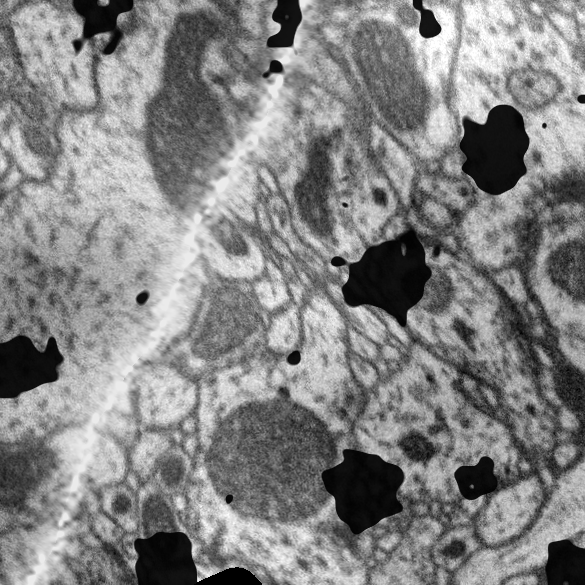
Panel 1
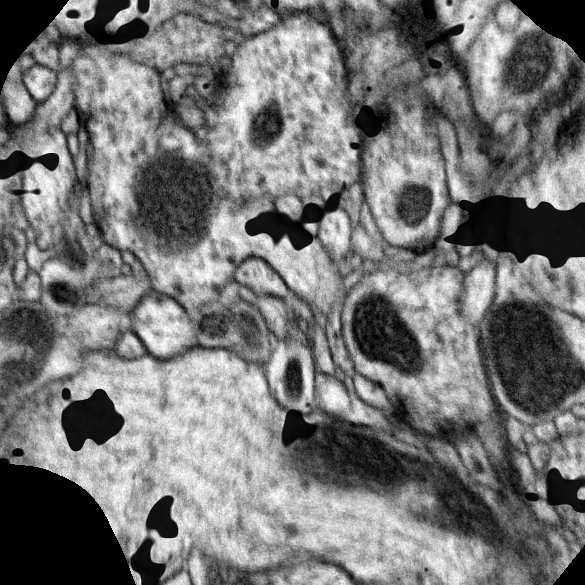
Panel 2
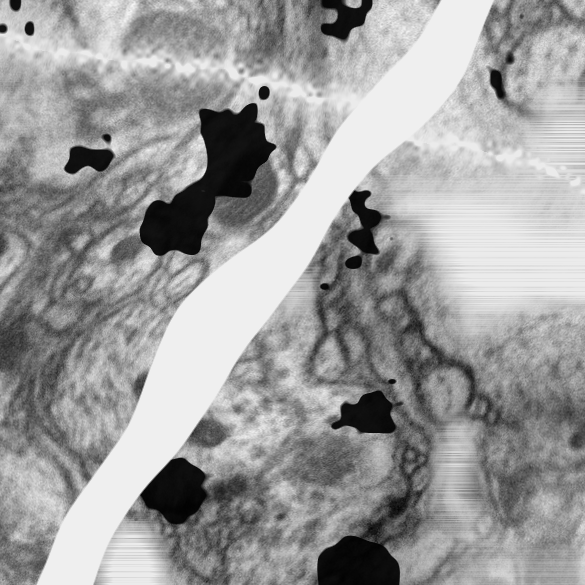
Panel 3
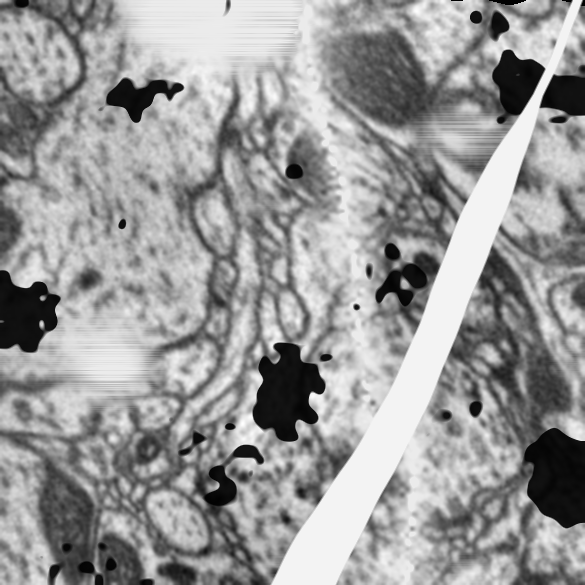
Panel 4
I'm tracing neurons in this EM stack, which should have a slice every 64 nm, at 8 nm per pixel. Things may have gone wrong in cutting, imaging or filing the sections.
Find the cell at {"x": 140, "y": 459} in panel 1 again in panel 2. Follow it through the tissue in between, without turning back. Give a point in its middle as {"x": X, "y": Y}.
{"x": 122, "y": 293}

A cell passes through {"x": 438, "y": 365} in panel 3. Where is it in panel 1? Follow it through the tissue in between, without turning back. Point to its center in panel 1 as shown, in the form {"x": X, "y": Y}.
{"x": 164, "y": 400}

